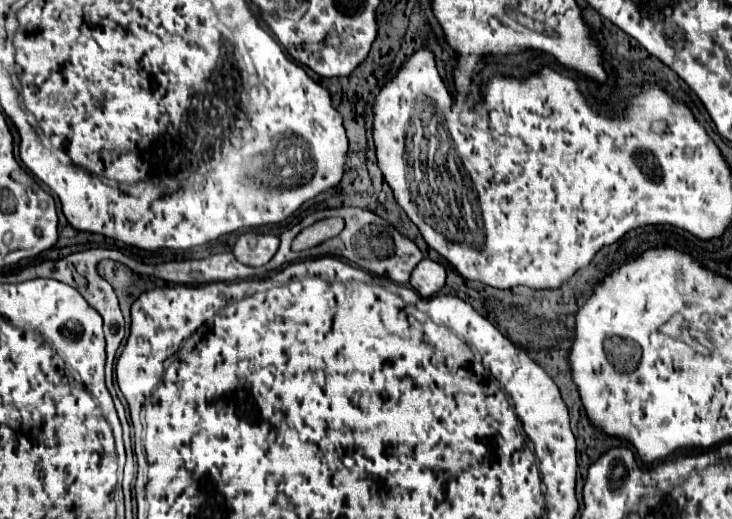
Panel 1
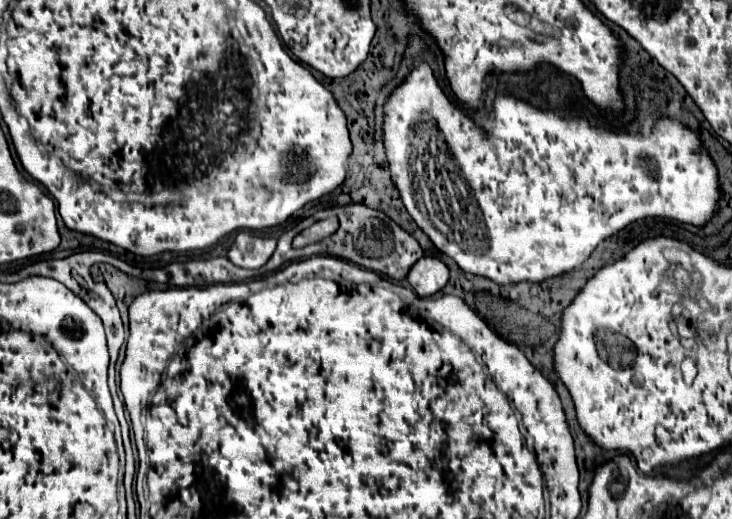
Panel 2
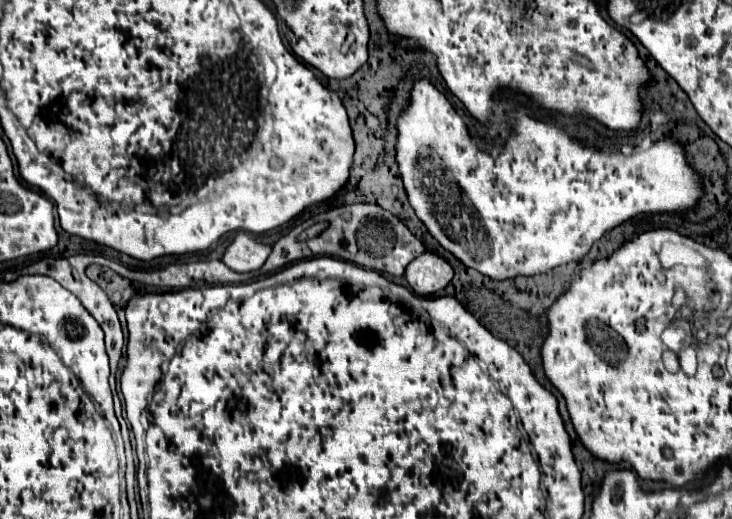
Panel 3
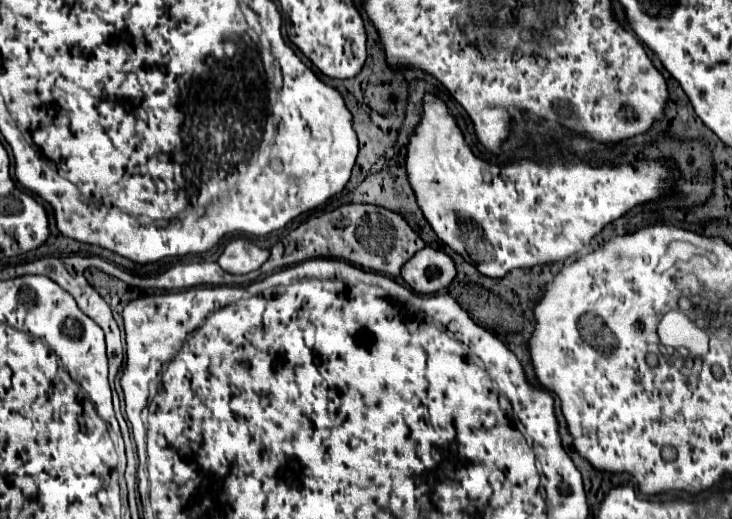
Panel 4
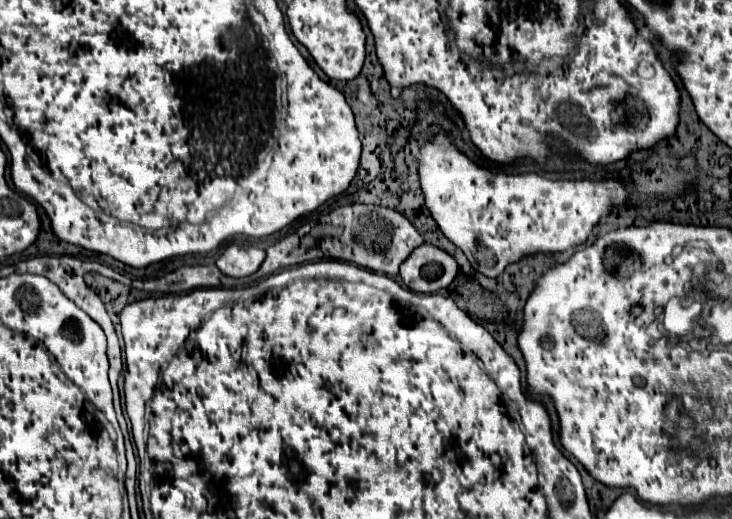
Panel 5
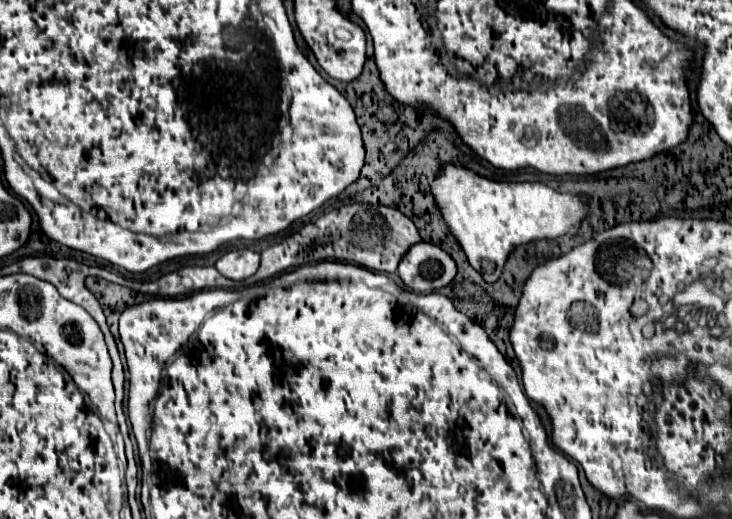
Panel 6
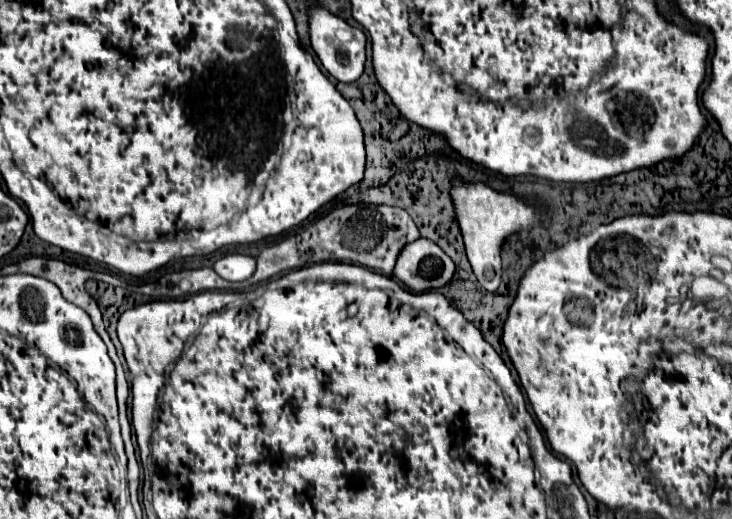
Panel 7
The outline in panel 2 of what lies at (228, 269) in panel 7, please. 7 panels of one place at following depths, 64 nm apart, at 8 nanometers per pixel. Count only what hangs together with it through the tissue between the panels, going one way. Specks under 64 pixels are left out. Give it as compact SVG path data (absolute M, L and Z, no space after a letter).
M238 232L234 244L228 250L228 260L246 270L262 268L264 262L272 256L276 248L276 240L272 238L260 238L252 232Z

